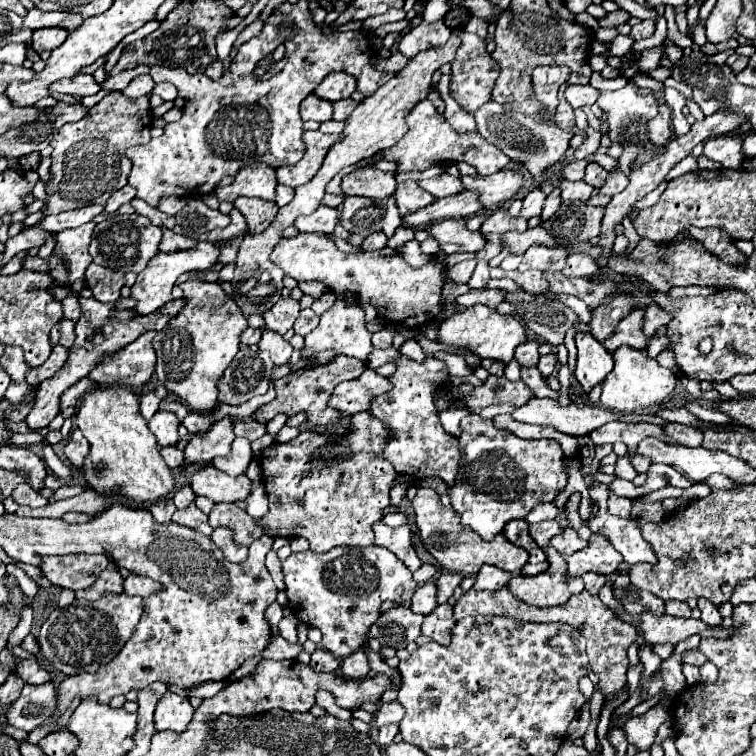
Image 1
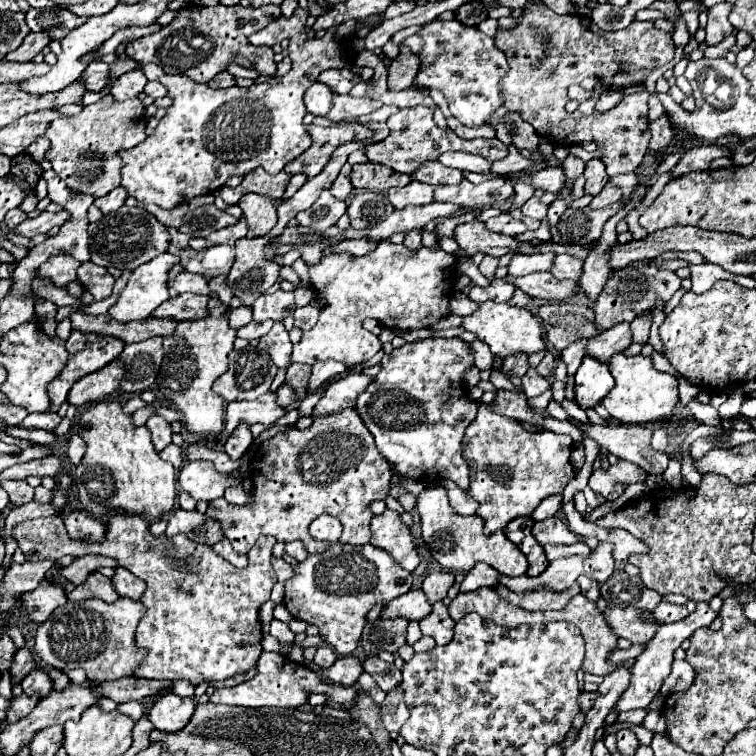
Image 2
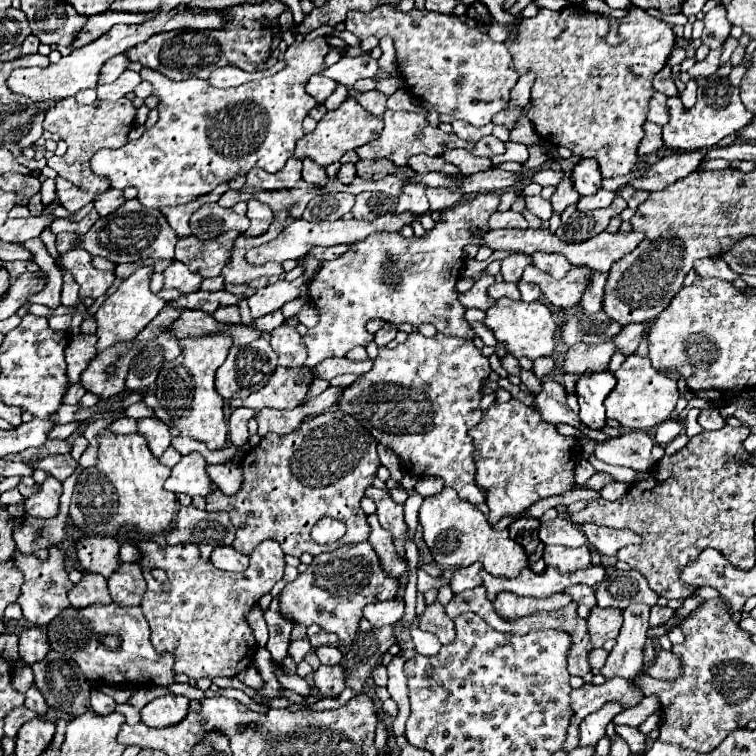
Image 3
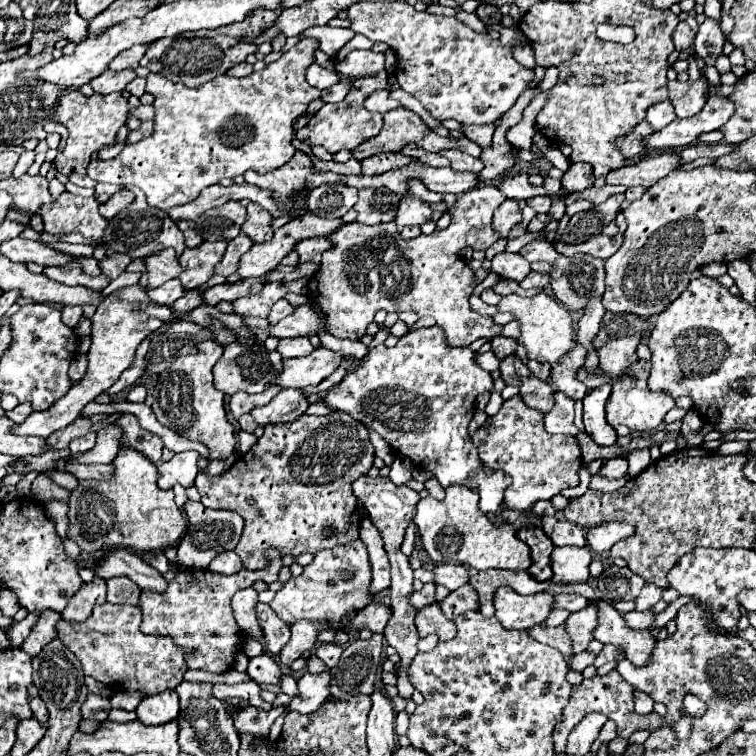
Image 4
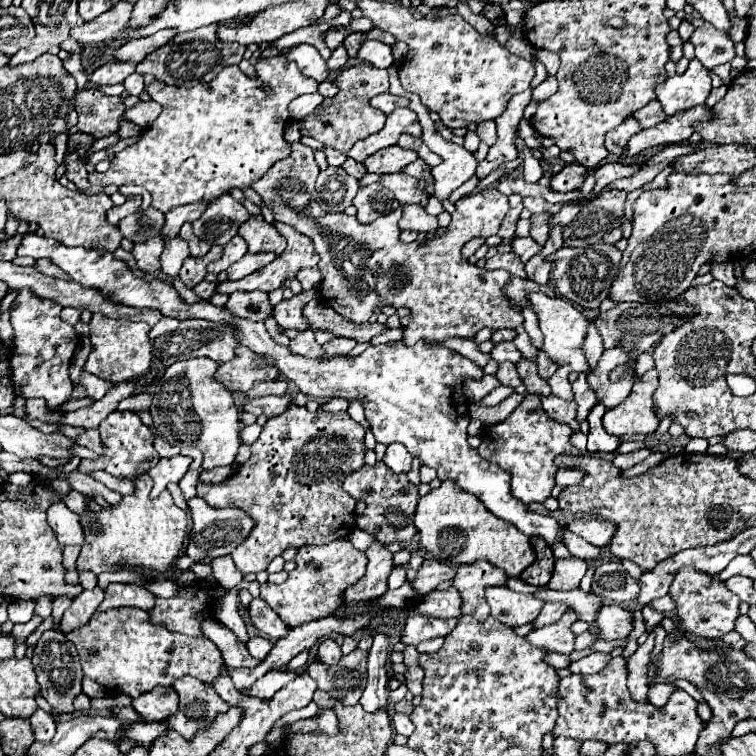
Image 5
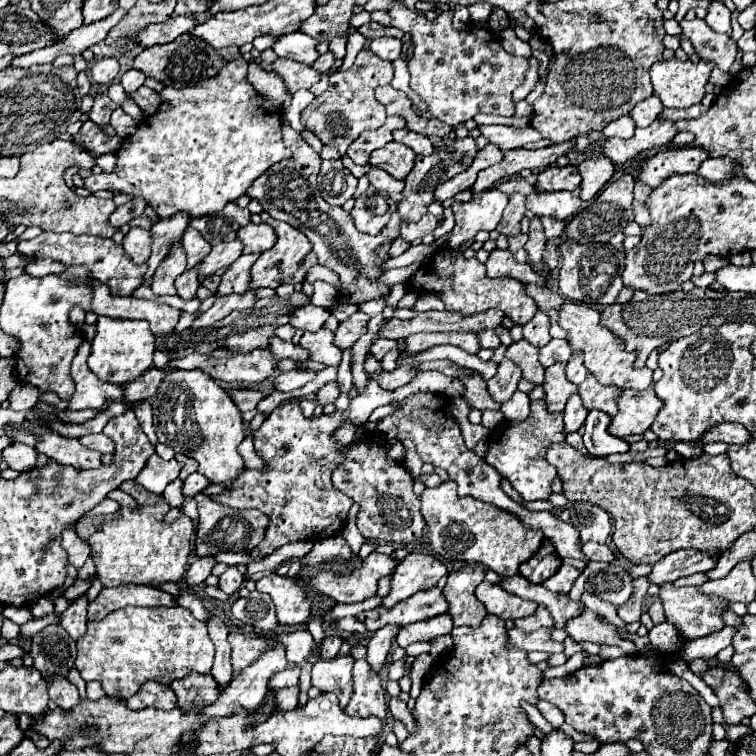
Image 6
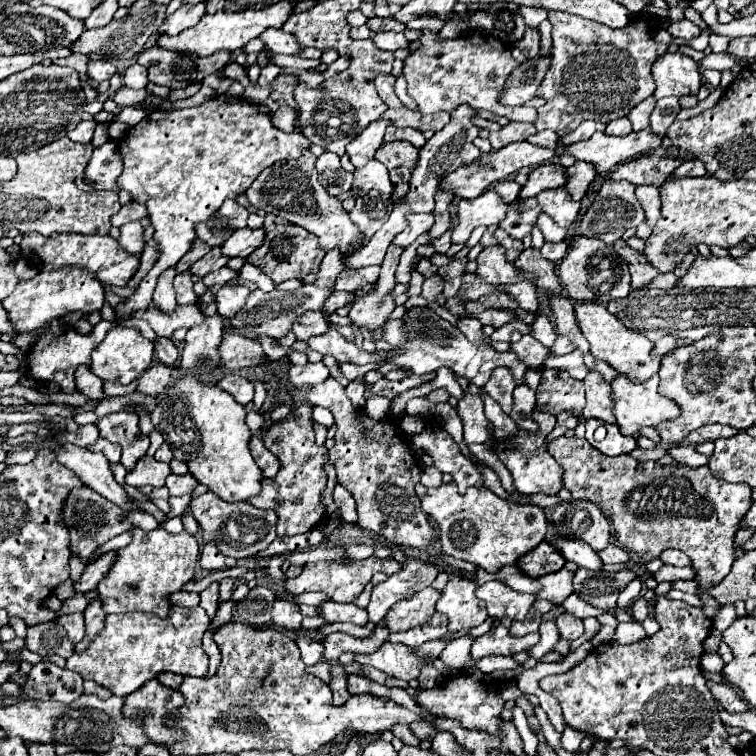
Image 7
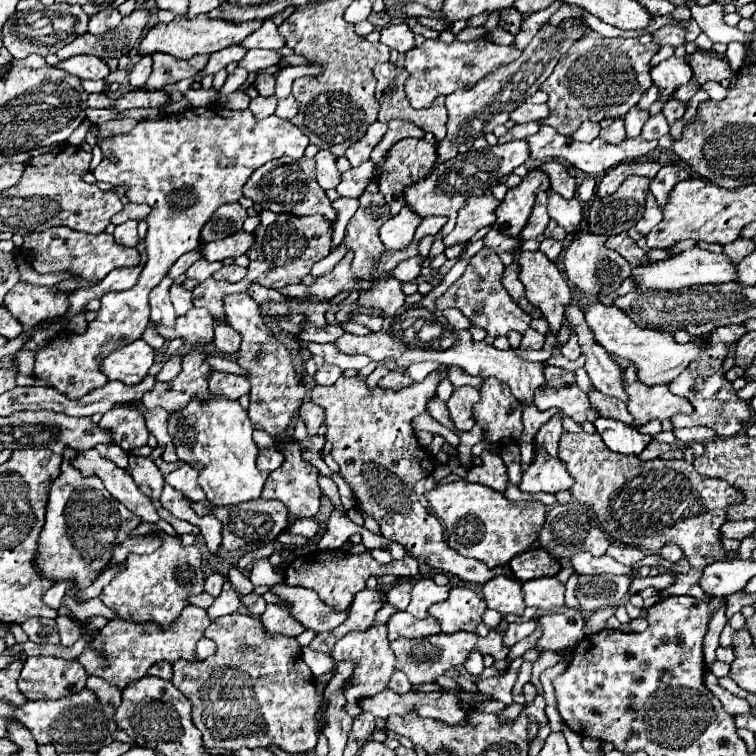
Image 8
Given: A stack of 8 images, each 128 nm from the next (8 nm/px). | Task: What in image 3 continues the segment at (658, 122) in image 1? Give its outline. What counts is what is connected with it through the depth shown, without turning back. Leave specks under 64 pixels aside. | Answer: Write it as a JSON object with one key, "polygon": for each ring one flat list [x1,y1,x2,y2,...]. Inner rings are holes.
{"polygon":[[646,122,644,124,644,138,642,138,640,146,638,146,638,156,652,154,660,146,662,146,662,128,656,126,656,124,652,124,652,122]]}

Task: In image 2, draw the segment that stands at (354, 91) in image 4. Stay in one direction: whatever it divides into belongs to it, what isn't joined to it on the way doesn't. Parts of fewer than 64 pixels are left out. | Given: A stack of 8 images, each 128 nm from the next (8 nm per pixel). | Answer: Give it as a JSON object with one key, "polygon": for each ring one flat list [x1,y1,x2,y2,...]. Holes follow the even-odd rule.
{"polygon":[[346,122,346,124,334,124,328,128,322,126,308,126,308,134,312,138,312,146,302,152,302,156,294,158,290,164,286,164,286,172,290,174,298,174,298,172,306,172,310,178,320,174,322,168,328,164,332,152,344,144,344,142,364,142,370,140,370,136,374,136,374,130,366,128,366,124,358,124,358,122]]}

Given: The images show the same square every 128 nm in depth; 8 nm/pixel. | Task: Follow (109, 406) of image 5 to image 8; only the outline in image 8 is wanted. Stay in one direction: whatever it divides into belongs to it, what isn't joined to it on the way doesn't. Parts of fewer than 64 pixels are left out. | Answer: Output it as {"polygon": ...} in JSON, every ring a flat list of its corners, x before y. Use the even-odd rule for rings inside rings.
{"polygon":[[174,354,166,364,164,364,164,368,158,372,158,380,160,382,168,382,168,380,172,380,174,376,178,376,178,372,182,370,182,358,184,356,180,356,180,354]]}

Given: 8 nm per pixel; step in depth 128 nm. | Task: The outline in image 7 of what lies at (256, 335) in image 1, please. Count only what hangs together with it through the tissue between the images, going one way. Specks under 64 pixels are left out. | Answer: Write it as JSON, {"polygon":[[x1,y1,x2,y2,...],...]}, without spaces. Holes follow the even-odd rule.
{"polygon":[[306,312,302,314,296,322,292,332,296,334,296,340,300,342,308,342,310,336,320,336,328,330,326,324,322,324,322,314,320,312]]}

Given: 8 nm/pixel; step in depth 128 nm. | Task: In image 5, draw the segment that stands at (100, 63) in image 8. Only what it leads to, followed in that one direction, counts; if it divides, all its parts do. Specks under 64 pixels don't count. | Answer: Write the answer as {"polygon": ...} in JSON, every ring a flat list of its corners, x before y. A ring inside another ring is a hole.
{"polygon":[[106,62,102,66,98,66,92,76,90,82,96,86,104,86,104,84,118,84,124,82,126,76,130,76,134,72,134,64,122,64,122,62]]}

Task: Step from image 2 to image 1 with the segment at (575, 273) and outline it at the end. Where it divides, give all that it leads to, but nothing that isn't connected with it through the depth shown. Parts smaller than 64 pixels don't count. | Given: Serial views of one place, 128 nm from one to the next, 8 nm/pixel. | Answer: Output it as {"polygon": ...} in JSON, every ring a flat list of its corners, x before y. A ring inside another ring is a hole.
{"polygon":[[570,254,566,258,566,268,562,270,562,274,566,274,568,278,574,276,596,276,598,268,592,256,588,254]]}

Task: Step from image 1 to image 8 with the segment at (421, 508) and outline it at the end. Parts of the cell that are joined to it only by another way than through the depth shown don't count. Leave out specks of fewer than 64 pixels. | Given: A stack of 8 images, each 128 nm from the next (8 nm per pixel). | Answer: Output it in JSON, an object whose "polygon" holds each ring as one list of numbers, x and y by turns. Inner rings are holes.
{"polygon":[[466,480,440,484,424,496,446,528,448,546,462,556,484,562,488,568,504,566,514,556,528,552,536,544,536,532,546,520,546,506,542,502,514,502,502,492]]}

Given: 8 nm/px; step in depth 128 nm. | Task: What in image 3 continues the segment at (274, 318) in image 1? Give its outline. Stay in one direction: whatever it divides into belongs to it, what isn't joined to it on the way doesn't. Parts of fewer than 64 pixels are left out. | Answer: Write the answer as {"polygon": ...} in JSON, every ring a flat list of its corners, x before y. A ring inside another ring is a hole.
{"polygon":[[300,276,294,282,278,280,274,284,260,288,254,296,248,298,248,306,250,306,252,316,260,318,260,316,264,316,272,310,282,308,282,304,286,304,288,300,294,300,294,298,300,296,304,284,306,284,306,276]]}

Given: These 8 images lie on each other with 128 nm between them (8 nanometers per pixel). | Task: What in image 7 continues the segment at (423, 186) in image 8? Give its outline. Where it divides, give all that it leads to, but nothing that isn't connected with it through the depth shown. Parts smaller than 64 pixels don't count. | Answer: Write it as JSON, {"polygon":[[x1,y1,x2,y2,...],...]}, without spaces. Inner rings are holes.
{"polygon":[[512,142,512,144,508,144,508,146,504,146,504,148,496,150,496,152,482,154,482,156,480,156,474,164,470,164,470,166,468,166,468,164,462,164,458,170,454,170,454,172,450,172,446,178,442,178,440,188,446,188,446,190,454,192,458,198,476,198,476,196,480,196,490,184,500,182,502,178,506,178,506,176,518,172,522,166,532,168,532,166,538,166,538,164,550,160,550,158,554,158,554,152,550,152,550,150,546,150,546,148,538,148,538,146,530,144,530,142]]}

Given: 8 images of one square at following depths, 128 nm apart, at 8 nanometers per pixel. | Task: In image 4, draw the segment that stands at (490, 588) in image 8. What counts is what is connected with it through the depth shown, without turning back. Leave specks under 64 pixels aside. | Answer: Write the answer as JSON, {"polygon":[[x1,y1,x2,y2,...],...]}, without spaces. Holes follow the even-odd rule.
{"polygon":[[502,586,494,594,494,616,506,630,528,630,546,620,552,608,552,600,554,598,548,592,522,596,512,588]]}

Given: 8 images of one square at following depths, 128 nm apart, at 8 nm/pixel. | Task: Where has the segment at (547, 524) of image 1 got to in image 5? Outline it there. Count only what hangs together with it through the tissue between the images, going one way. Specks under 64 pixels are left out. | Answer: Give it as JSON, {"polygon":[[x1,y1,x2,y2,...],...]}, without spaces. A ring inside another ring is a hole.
{"polygon":[[566,530,566,536,564,536,564,544,566,544,566,548,570,550,572,556,578,556,578,558,582,558,586,562,598,560,598,556,602,552,602,548,594,548,594,544,582,540,580,536,576,536,576,534,568,532,568,530]]}

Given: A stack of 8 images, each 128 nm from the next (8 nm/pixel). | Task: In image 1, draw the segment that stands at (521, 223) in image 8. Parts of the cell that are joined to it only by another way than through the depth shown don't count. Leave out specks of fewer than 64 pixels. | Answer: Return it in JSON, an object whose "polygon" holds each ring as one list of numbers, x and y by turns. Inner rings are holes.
{"polygon":[[590,162,590,164,586,166,584,182,588,182,590,186,594,186,594,188,598,190,598,188,604,186,604,182,606,182,606,174,608,174,608,170,604,170,598,162]]}

